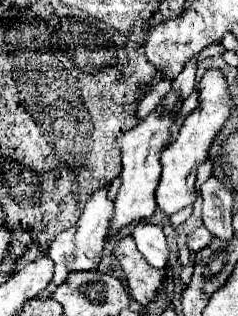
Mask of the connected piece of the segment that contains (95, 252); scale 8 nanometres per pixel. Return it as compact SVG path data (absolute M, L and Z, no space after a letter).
M103 184L101 188L97 188L85 208L81 218L77 220L77 226L73 230L65 230L61 232L49 246L47 256L51 256L51 260L55 262L55 276L53 282L59 286L63 284L63 278L67 278L69 272L77 272L77 270L95 270L101 262L101 254L103 254L103 246L105 246L105 236L109 232L109 222L113 218L113 210L115 210L115 200L111 198L111 184Z

